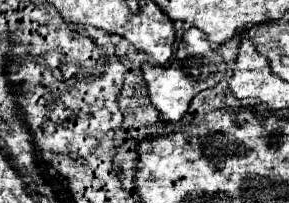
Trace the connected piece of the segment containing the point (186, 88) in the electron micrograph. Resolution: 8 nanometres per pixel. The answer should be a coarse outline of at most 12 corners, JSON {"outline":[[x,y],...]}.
{"outline":[[209,52],[187,54],[167,70],[147,66],[149,98],[179,122],[191,100],[227,72]]}

